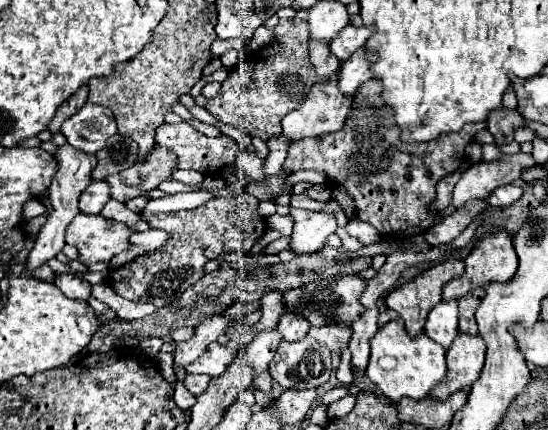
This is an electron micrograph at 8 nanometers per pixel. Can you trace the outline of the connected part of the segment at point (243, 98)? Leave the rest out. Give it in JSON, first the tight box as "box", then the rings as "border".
{"box":[206,19,316,141],"border":[[[280,19],[270,45],[244,53],[240,63],[222,83],[220,93],[206,103],[206,111],[220,123],[234,125],[262,141],[282,133],[282,119],[302,103],[316,83],[316,71],[308,61],[308,23],[302,19]]]}

